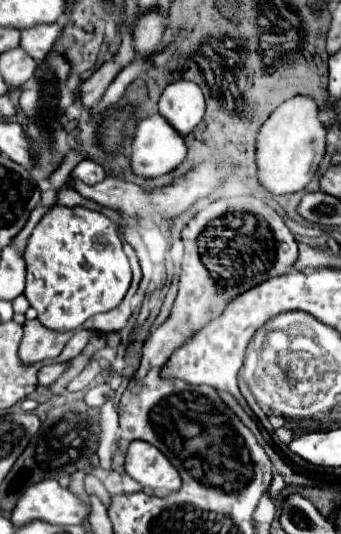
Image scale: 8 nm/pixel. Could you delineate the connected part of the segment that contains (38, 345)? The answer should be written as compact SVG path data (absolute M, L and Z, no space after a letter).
M37 318L25 322L25 336L21 340L21 360L25 364L41 362L47 358L57 358L63 350L63 344L69 340L69 334L55 334L55 330L47 330Z

